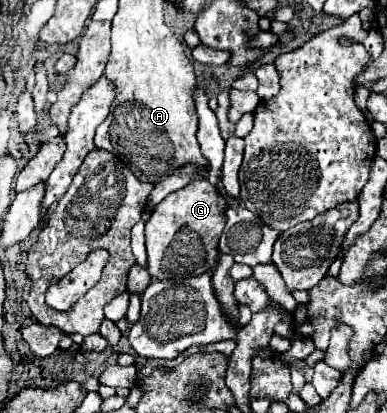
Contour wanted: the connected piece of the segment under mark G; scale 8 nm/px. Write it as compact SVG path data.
M207 179L191 181L187 187L167 195L145 225L149 275L155 279L181 279L215 269L219 261L217 241L225 225L225 197L219 197Z

